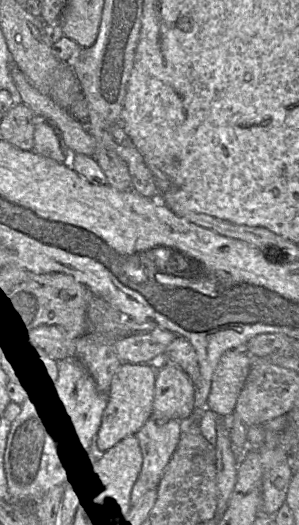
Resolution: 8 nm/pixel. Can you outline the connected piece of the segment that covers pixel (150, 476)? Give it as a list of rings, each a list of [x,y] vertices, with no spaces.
[[[151,415],[136,433],[143,463],[132,491],[132,507],[149,490],[158,488],[165,468],[178,447],[183,429],[184,423],[180,420],[158,423]]]

